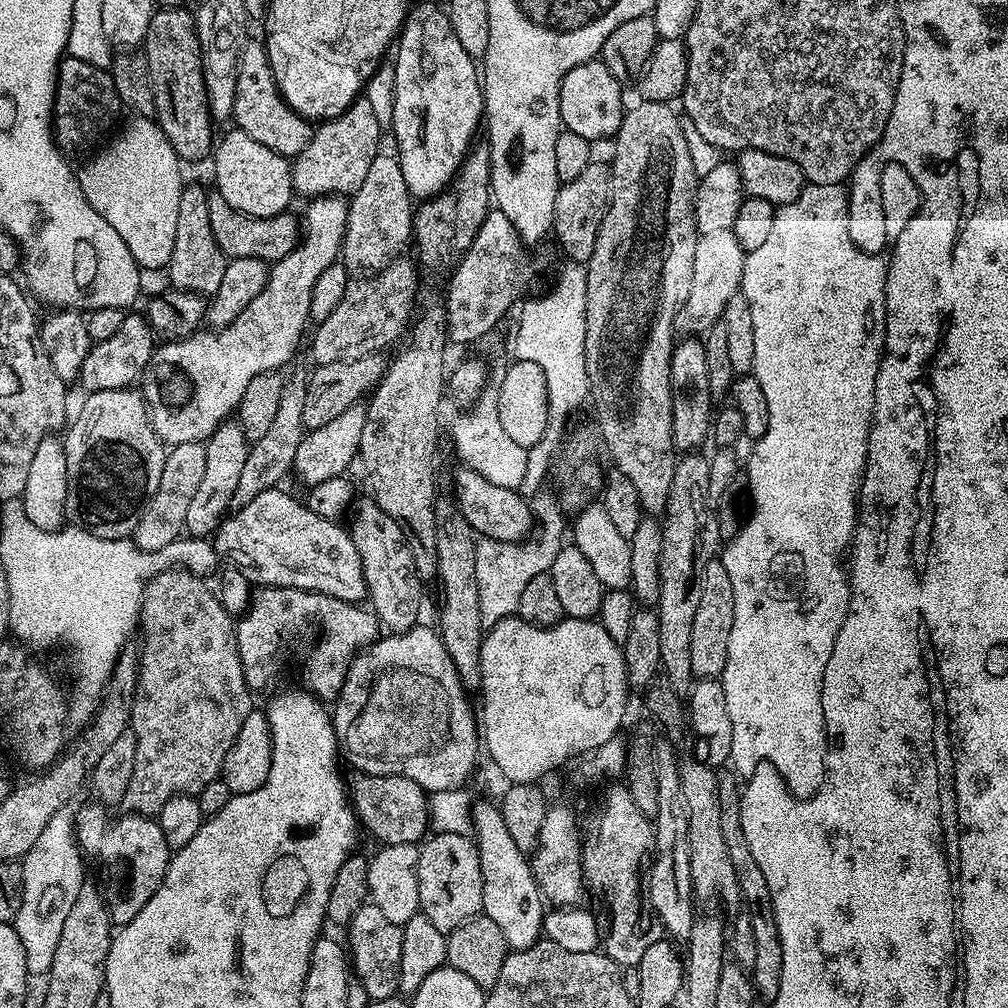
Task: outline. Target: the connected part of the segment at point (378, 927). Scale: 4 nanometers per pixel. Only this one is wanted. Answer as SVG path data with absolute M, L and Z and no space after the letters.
M371 902L364 904L358 914L346 925L348 932L347 947L350 949L350 968L355 979L366 990L369 1001L390 998L400 992L398 974L402 966L401 925L390 922Z

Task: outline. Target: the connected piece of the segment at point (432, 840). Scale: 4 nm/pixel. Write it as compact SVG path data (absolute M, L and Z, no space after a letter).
M436 832L420 844L418 898L422 915L446 934L483 913L482 862L471 835Z

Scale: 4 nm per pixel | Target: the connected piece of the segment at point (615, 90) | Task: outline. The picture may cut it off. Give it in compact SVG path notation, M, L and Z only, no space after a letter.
M603 59L588 60L584 64L574 66L562 78L560 83L560 123L574 134L582 134L590 142L615 137L622 126L626 103L620 93L621 81L610 74Z

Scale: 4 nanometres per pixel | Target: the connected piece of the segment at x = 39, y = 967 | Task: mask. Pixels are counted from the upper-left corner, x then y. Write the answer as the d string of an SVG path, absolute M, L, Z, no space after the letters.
M61 810L46 822L40 843L24 857L24 893L22 910L18 910L14 927L26 950L26 966L33 977L51 973L54 950L58 950L58 938L62 938L62 925L70 906L78 898L78 890L86 882L85 857L76 839L76 822L73 813Z

